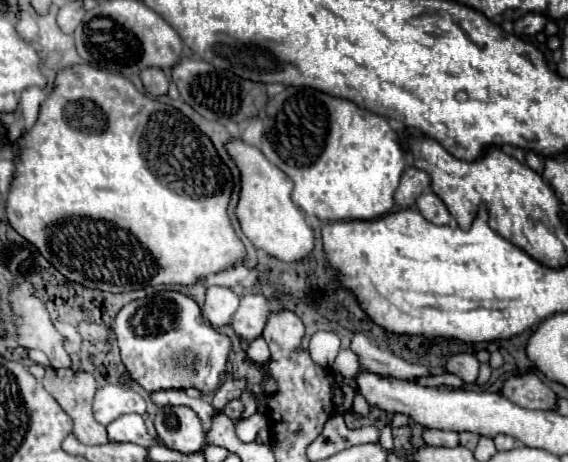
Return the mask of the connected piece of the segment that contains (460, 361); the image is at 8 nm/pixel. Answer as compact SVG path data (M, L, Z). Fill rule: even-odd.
M460 353L460 355L454 355L446 361L446 371L448 373L454 373L458 375L466 385L468 383L474 383L476 377L478 377L478 367L480 363L476 361L474 355L468 355L468 353Z

